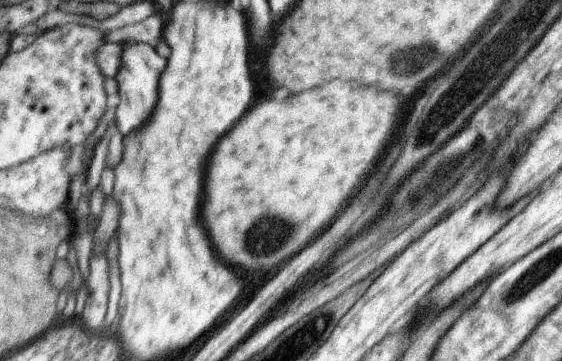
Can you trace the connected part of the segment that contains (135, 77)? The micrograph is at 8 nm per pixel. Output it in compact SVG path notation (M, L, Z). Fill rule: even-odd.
M125 41L121 46L122 65L116 76L120 103L111 115L115 118L117 130L125 138L133 130L141 128L143 122L151 116L151 110L159 100L159 76L167 68L167 60L147 43Z

